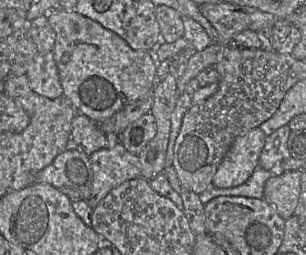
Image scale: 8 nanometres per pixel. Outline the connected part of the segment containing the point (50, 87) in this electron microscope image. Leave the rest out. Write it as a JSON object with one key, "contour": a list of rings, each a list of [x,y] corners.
{"contour":[[[53,52],[38,53],[30,65],[26,76],[30,88],[37,94],[49,99],[63,96],[63,88]]]}

